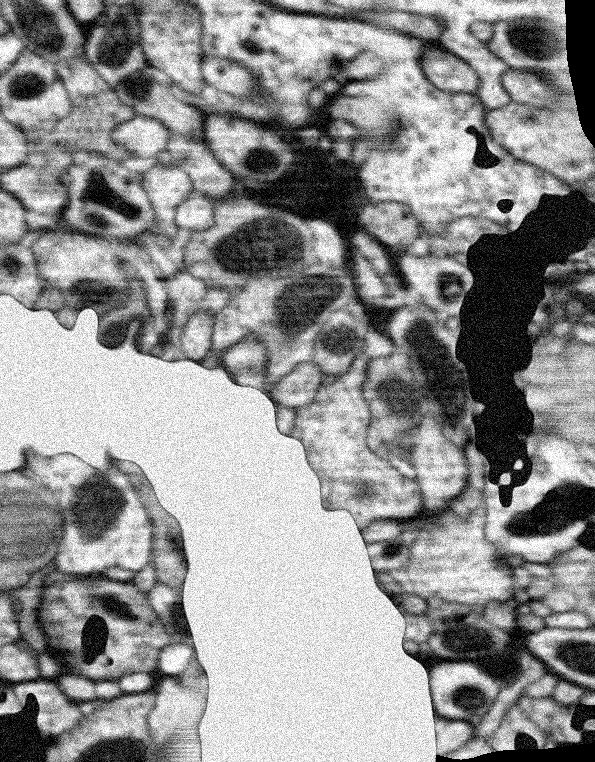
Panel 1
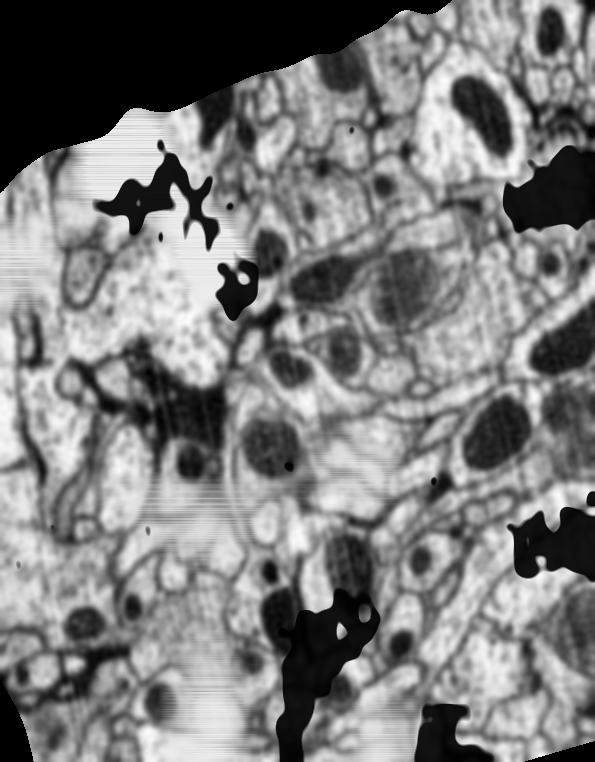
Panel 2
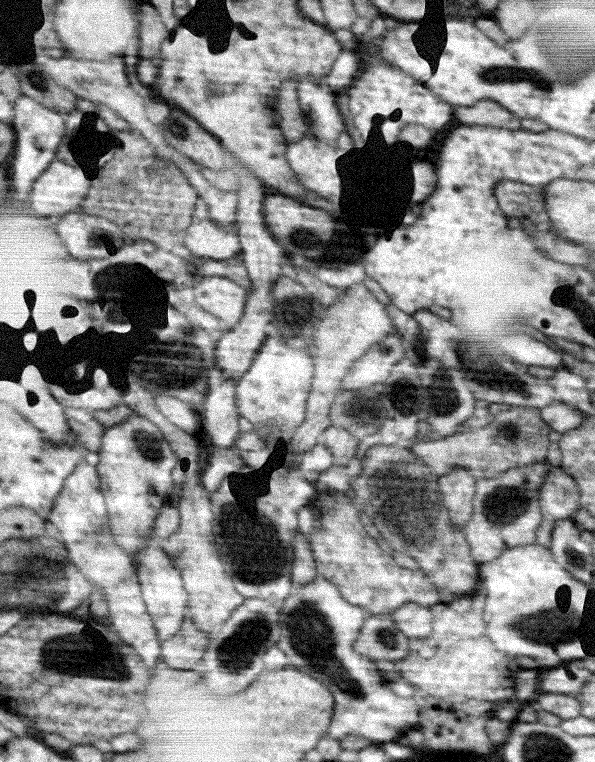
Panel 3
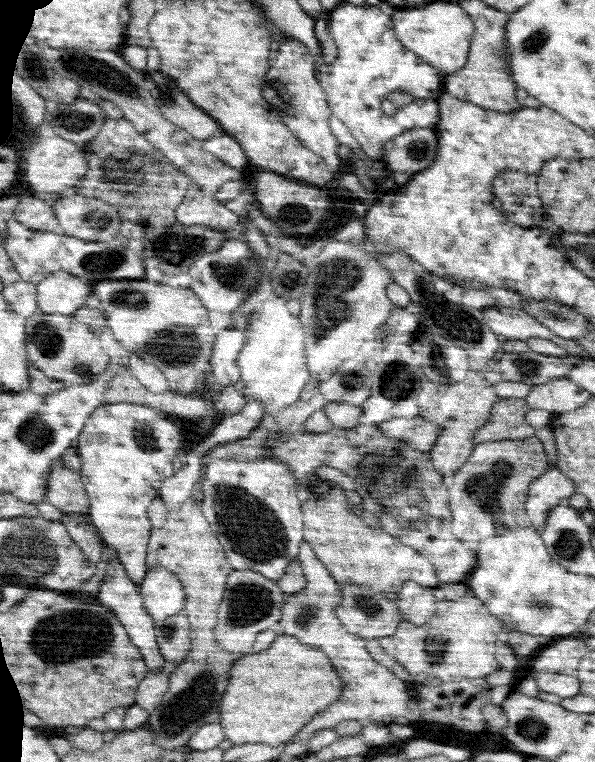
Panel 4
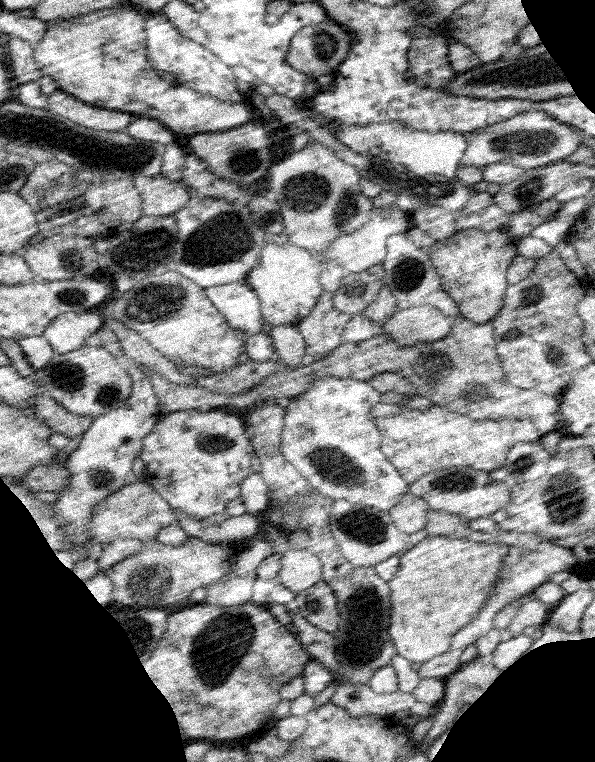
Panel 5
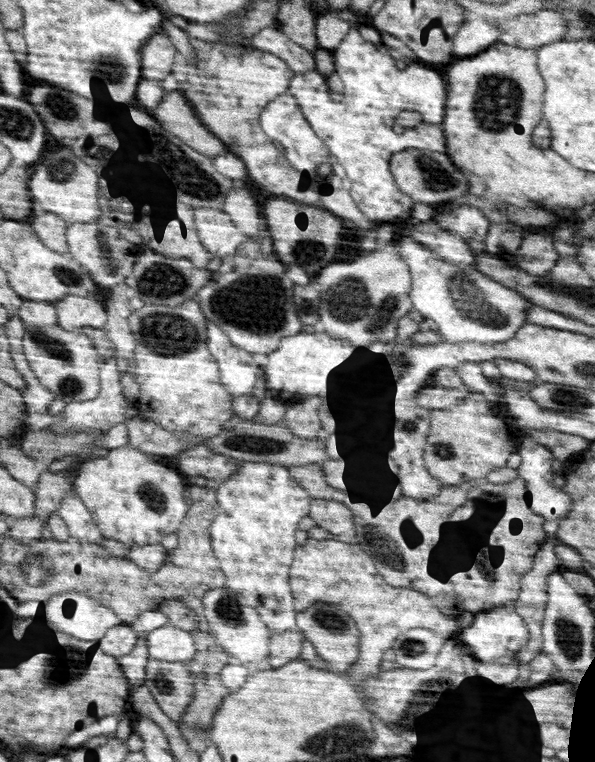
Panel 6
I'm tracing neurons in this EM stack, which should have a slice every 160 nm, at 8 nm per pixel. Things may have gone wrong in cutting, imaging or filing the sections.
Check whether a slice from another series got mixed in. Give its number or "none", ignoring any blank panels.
none

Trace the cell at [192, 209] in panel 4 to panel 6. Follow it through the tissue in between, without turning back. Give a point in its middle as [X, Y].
[218, 233]

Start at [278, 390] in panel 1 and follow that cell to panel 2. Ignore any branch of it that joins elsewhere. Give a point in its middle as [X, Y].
[391, 374]

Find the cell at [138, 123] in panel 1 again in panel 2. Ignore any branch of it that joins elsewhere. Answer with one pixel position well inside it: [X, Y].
[174, 576]

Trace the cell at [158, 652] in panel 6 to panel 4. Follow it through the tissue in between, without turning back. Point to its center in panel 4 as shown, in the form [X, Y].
[164, 594]

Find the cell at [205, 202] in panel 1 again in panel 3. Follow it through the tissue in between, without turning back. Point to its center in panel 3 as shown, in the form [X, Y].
[228, 301]

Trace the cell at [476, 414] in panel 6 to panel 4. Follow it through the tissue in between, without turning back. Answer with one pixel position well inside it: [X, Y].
[461, 410]

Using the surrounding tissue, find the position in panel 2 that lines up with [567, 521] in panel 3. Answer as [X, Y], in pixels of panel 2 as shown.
[384, 128]

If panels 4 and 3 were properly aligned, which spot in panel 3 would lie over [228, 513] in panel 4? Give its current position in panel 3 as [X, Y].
[237, 533]

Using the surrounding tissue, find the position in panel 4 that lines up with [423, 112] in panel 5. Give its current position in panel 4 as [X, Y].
[484, 245]

